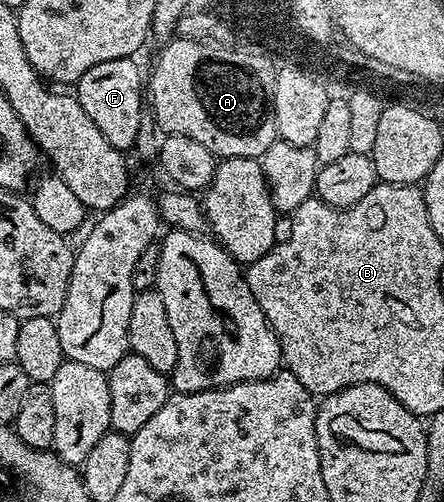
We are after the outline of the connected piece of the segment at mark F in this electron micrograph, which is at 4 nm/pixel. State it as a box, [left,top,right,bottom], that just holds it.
[73,58,145,152]

